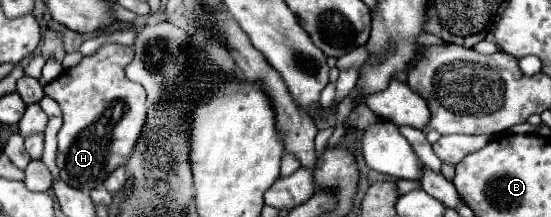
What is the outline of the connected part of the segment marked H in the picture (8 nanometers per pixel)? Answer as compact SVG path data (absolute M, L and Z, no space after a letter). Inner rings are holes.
M104 44L92 56L52 80L44 92L54 98L62 110L62 128L58 132L56 164L60 178L84 192L100 188L104 178L128 162L146 118L146 92L138 82L126 78L124 70L132 62L132 46Z

